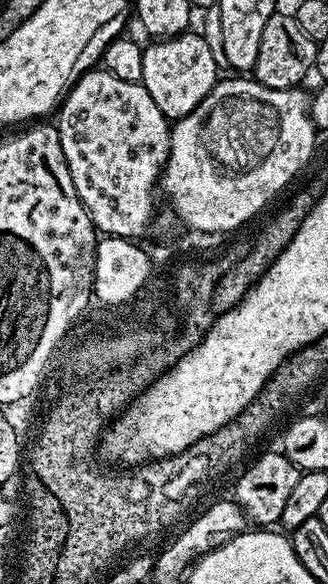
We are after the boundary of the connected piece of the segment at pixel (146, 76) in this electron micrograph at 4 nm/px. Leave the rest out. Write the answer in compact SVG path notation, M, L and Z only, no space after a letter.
M186 30L180 36L172 38L157 38L149 42L149 45L147 43L144 45L143 74L140 82L145 85L162 114L170 121L176 122L181 117L191 114L191 110L195 110L195 106L199 106L199 102L203 102L203 98L207 98L209 91L217 85L219 79L217 60L219 64L219 56L214 45L212 48L203 37L196 36L193 30Z

